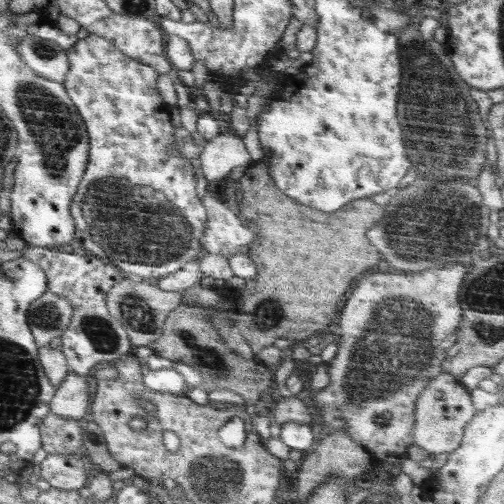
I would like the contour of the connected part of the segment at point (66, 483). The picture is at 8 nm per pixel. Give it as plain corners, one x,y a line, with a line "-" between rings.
49,454
40,462
40,476
50,483
52,488
60,490
79,490
86,487
88,478
84,469
84,454

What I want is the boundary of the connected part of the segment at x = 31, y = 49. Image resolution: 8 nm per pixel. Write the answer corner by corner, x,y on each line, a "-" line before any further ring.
27,36
19,42
17,51
22,60
35,73
48,80
63,83
70,65
65,49
53,40
36,36

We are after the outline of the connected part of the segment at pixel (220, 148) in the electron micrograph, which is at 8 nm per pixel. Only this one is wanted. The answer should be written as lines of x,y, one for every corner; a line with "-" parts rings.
231,128
206,141
203,147
204,151
198,158
202,165
200,171
208,182
224,179
234,168
246,167
252,162
242,137

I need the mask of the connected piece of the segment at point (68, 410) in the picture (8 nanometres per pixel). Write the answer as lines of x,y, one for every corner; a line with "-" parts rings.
68,371
53,397
52,412
66,418
82,419
90,404
88,396
90,392
84,378
78,378
76,372

